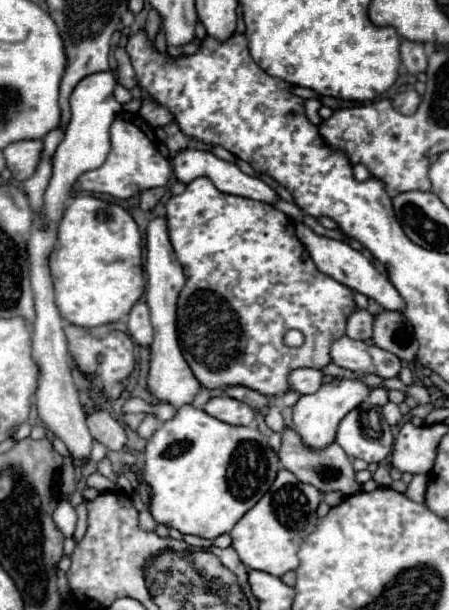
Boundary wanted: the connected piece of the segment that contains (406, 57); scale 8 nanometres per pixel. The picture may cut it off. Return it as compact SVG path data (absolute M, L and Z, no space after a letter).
M403 39L401 41L401 61L411 75L427 71L427 55L425 55L421 43L413 43L413 41Z

